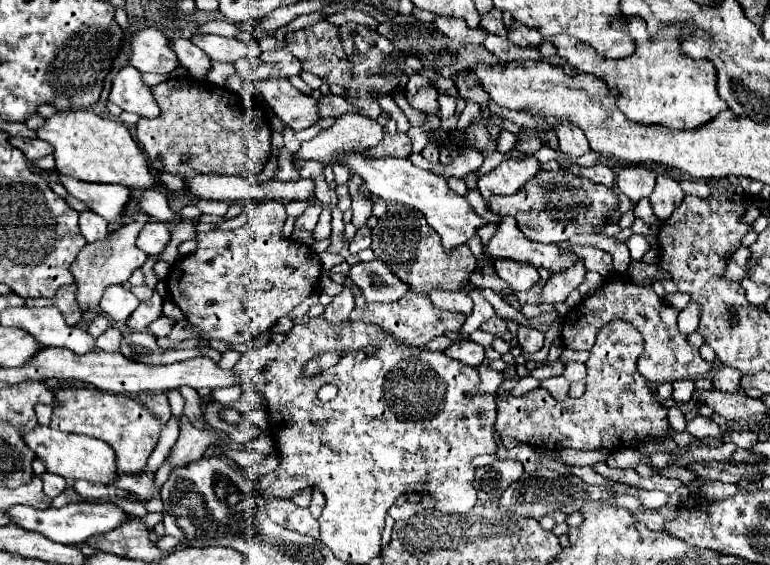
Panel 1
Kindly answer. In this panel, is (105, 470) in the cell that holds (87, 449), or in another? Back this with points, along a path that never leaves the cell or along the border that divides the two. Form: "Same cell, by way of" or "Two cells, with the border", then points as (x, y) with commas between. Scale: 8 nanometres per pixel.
Same cell, by way of (97, 456)

